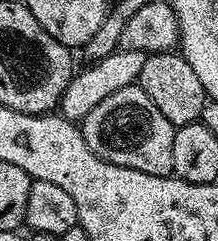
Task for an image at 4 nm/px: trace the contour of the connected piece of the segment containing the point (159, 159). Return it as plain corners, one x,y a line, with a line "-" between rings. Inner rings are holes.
140,85
119,88
119,92
111,92
107,100
99,100
99,104
87,112
79,129
93,151
111,164
135,168
151,176
168,178
173,174
171,144
175,127
163,112
159,112
159,108
155,108
155,104
151,104
147,92
143,92

